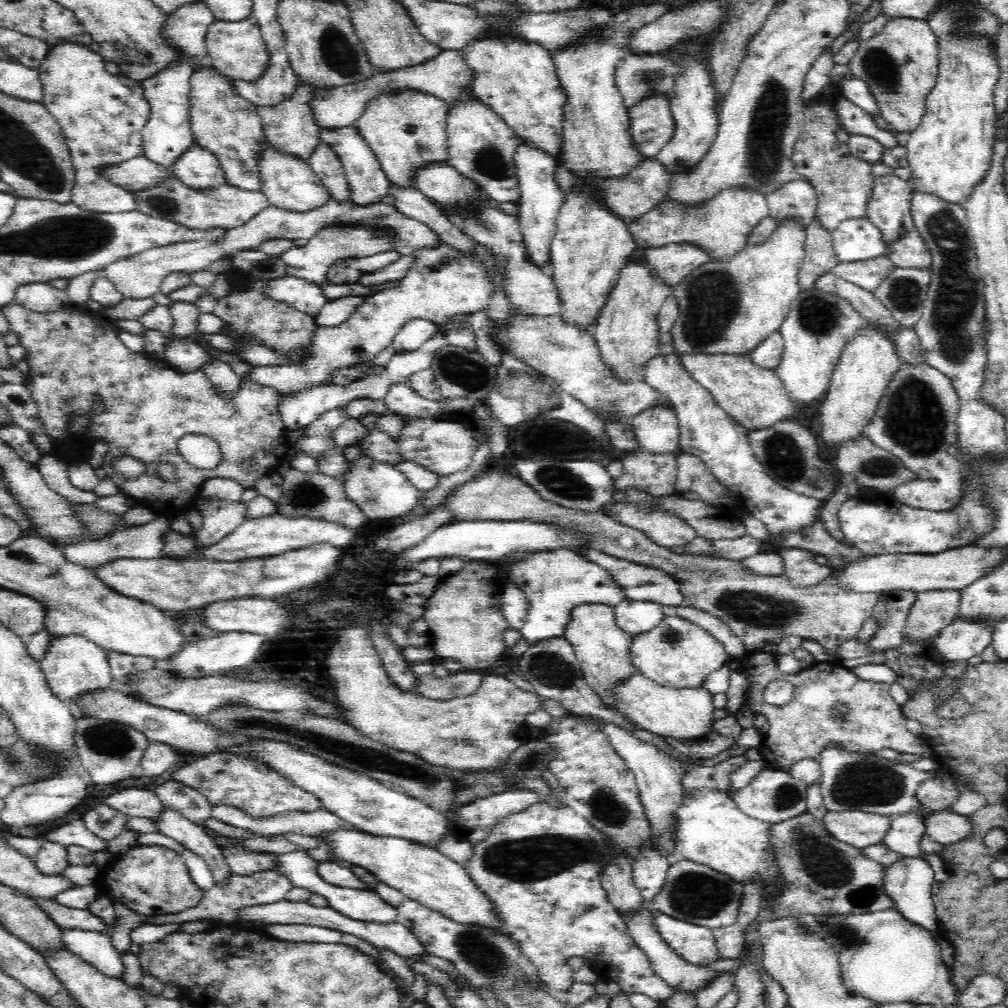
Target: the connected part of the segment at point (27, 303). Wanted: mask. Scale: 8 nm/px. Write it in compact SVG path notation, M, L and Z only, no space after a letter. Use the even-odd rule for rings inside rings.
M33 283L17 289L16 304L38 312L54 312L69 306L70 295L66 291L54 289L49 283Z

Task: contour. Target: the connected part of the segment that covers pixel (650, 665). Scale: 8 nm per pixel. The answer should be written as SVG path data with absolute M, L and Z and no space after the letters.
M669 616L654 631L635 636L631 649L633 666L640 676L664 689L701 690L713 674L728 663L722 644L709 636L702 628Z

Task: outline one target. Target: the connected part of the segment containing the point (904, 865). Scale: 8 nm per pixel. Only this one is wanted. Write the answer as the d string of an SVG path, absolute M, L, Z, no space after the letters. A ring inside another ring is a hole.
M904 857L903 860L888 866L888 868L889 879L886 882L886 891L896 900L898 912L918 926L929 931L938 931L939 925L932 897L935 882L932 864L922 858Z

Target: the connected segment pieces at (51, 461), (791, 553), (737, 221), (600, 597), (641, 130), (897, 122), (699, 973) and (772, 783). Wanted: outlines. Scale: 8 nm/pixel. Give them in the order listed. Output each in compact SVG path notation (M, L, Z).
M42 456L39 464L40 474L46 479L50 488L64 499L94 505L101 496L94 491L85 491L71 485L68 479L67 463L57 456Z
M781 548L780 556L786 564L786 576L794 579L794 583L803 585L813 585L827 577L828 571L822 569L818 563L814 561L815 555L810 552L804 552L796 548Z
M733 191L714 199L706 208L696 210L672 210L670 204L664 208L660 203L638 223L628 227L634 242L642 248L660 248L670 244L689 244L709 256L716 263L734 262L742 252L752 246L752 235L761 223L770 217L767 200L759 194Z
M562 547L534 556L526 563L509 563L509 566L508 581L522 589L530 599L528 624L520 630L529 648L565 637L573 620L572 612L580 606L607 606L614 609L629 600L626 587L616 581L610 571Z
M650 98L630 112L632 132L642 151L650 158L656 157L676 134L676 117L669 99Z
M895 17L882 34L864 40L847 62L850 74L862 80L874 99L877 114L888 122L893 134L916 132L929 111L929 97L940 78L938 39L923 19Z
M642 901L635 909L616 908L616 912L623 920L628 936L636 943L636 946L643 952L648 959L651 971L656 975L668 988L671 988L676 994L690 994L690 996L700 996L718 980L724 976L722 970L712 970L710 967L701 967L692 964L689 960L680 956L672 948L672 945L664 939L658 925L658 913L654 911L650 903Z
M772 768L764 770L758 774L742 788L733 789L731 794L735 807L746 816L766 822L768 824L780 824L800 816L807 812L806 802L808 802L807 785L793 776L777 775Z

